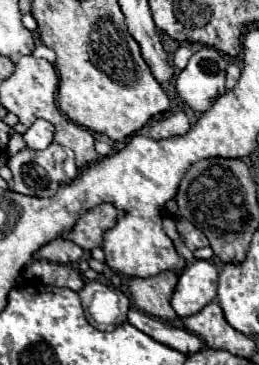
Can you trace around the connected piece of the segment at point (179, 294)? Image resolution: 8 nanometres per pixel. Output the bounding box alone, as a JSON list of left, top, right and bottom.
[172,260,218,318]

